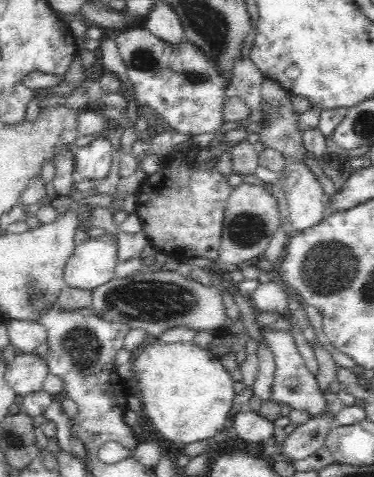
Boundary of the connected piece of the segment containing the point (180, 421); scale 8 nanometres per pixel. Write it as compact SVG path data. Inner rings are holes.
M154 339L142 346L132 356L132 380L136 380L136 386L140 388L138 396L142 400L142 412L152 420L158 435L163 440L186 445L207 441L220 434L236 396L233 378L221 360L194 342L165 344Z

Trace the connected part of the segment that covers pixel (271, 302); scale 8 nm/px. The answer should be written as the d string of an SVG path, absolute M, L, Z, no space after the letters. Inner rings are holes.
M275 280L260 283L249 299L260 313L278 313L282 317L289 316L288 295Z

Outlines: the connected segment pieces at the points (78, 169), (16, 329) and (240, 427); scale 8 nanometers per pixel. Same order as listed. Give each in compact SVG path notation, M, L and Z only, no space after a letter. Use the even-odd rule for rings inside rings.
M96 135L89 144L75 150L75 175L78 179L102 180L110 170L112 147L105 137Z
M7 320L6 326L10 347L24 354L34 353L36 348L47 343L47 331L39 321Z
M252 410L240 411L232 418L232 437L248 445L260 446L274 441L273 421Z

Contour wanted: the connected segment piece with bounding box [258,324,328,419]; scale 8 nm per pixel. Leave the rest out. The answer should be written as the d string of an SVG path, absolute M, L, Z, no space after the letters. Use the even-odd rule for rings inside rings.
M258 324L262 340L272 352L276 364L276 376L270 391L271 397L278 404L286 404L286 406L290 406L294 410L306 411L310 419L321 417L328 411L327 402L324 398L325 393L320 391L320 385L316 381L315 375L308 371L305 366L304 359L299 354L294 338L288 332L278 332L266 327L263 324Z

